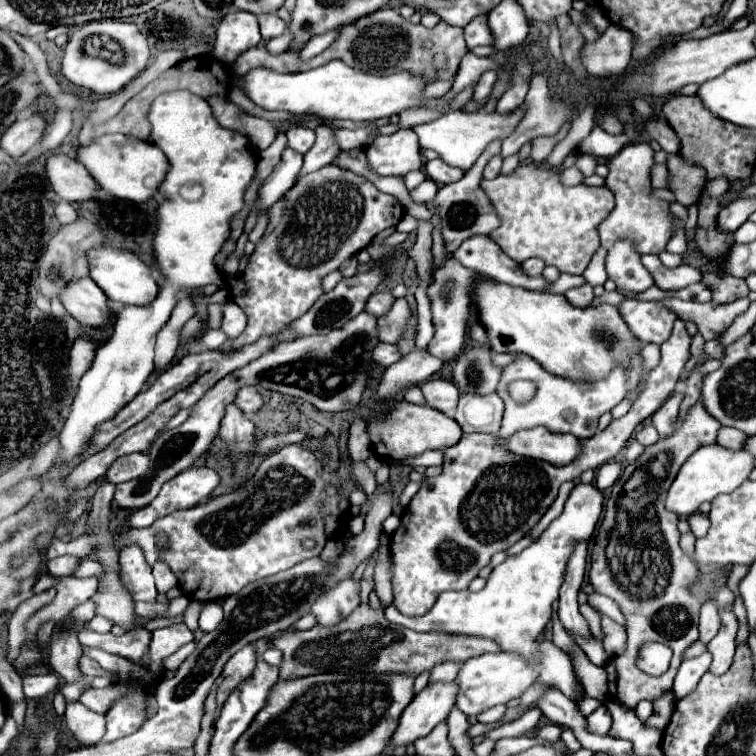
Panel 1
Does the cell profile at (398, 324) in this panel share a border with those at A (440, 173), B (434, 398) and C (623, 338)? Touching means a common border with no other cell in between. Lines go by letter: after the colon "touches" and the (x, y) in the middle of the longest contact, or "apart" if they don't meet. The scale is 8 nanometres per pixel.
A: apart
B: apart
C: apart

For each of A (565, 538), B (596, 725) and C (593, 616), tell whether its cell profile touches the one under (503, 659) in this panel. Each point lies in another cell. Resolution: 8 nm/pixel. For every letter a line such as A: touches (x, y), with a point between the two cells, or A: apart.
A: touches (523, 659)
B: apart
C: apart

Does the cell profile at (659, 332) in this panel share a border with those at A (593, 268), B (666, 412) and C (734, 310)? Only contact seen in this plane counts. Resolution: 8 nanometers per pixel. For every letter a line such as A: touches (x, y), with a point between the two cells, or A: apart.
A: apart
B: apart
C: touches (670, 309)

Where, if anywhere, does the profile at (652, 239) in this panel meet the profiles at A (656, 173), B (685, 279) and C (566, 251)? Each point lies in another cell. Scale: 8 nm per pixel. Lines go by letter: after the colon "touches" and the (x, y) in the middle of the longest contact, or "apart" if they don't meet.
A: touches (649, 176)
B: touches (649, 254)
C: touches (607, 214)

